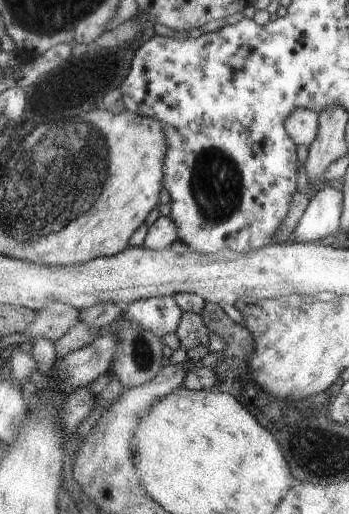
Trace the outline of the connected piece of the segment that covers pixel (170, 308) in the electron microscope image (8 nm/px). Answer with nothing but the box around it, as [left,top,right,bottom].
[122,295,184,337]

